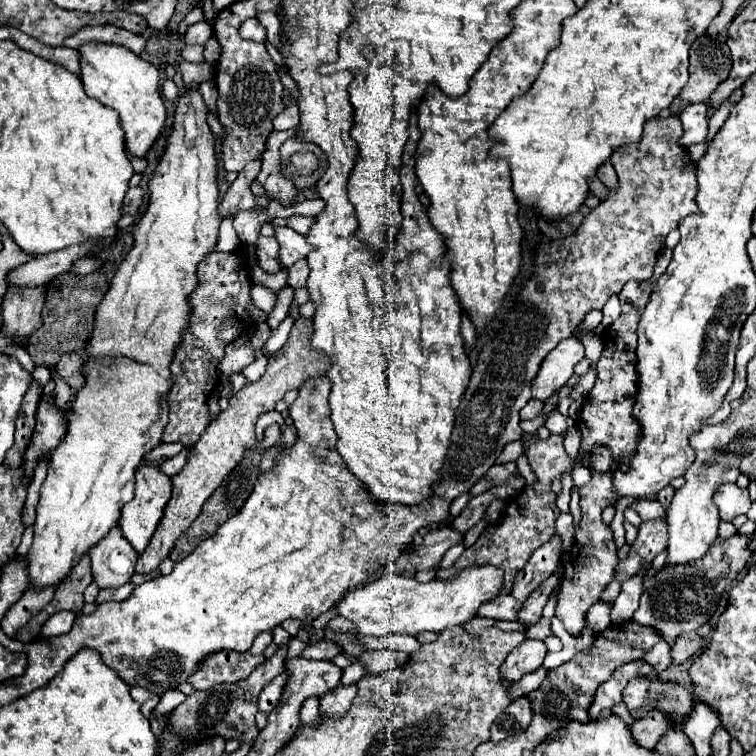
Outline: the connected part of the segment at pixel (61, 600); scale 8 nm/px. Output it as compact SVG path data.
M89 554L81 556L81 560L71 568L69 576L65 576L65 580L57 586L55 598L49 602L51 604L51 612L59 612L59 610L81 610L85 600L83 600L83 590L93 582L91 576L91 560Z

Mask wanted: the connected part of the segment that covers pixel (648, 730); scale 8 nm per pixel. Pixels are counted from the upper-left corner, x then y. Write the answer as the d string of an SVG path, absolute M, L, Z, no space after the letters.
M651 710L647 716L643 716L641 720L637 720L631 726L631 734L637 740L637 744L653 750L655 744L659 742L659 738L663 736L663 732L669 730L669 728L671 728L671 724L669 724L667 716L661 714L659 710L655 710L655 712Z

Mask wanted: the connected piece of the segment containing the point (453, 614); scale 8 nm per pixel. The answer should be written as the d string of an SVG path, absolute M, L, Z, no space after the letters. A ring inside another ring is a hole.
M491 564L485 566L473 566L473 568L465 568L465 572L459 572L457 576L449 578L449 580L431 580L431 582L417 582L413 576L409 574L385 574L379 580L361 586L353 592L347 592L343 600L337 602L337 614L355 622L357 632L365 634L365 636L389 636L389 634L419 634L423 630L429 632L443 632L445 628L451 626L463 626L465 622L469 622L471 618L477 616L477 610L481 604L487 604L491 600L495 600L499 596L503 588L503 576L501 570L493 568Z

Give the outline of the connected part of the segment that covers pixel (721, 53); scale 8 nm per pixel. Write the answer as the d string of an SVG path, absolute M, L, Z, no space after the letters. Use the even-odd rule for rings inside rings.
M699 36L697 42L693 42L691 46L691 78L685 84L685 88L681 90L681 94L673 100L673 104L669 106L671 114L679 114L679 110L683 110L687 104L695 104L695 102L707 102L709 96L713 94L713 90L727 80L729 76L729 48L725 44L725 40L721 36Z

